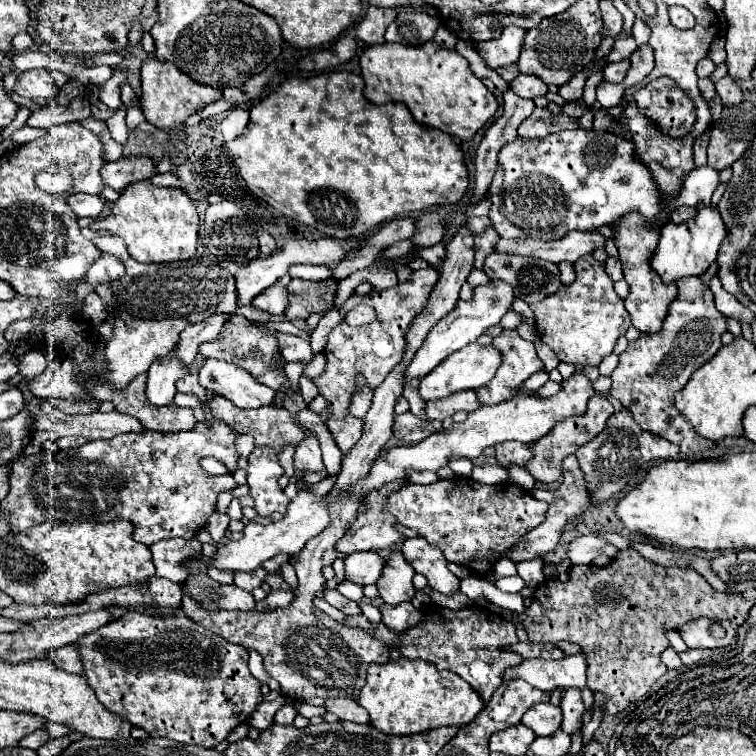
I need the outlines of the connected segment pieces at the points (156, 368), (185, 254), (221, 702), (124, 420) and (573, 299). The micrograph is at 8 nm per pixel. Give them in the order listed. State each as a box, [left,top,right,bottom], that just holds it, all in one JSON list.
[[146,355,188,407],[96,179,198,263],[76,611,264,749],[30,401,142,441],[532,255,630,367]]

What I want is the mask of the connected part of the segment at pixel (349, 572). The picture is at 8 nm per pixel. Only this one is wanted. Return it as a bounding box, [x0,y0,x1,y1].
[344,551,386,585]

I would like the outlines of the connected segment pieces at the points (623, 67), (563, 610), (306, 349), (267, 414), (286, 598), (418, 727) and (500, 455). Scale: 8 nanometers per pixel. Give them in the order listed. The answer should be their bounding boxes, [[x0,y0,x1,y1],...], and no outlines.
[[604,59,630,83],[518,549,752,715],[278,333,314,363],[210,397,306,449],[256,591,294,611],[358,657,484,735],[496,443,534,469]]

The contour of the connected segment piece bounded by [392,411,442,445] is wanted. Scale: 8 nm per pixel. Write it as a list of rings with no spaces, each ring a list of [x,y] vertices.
[[[410,411],[402,413],[402,415],[394,415],[394,437],[402,443],[402,445],[412,445],[412,443],[420,443],[422,439],[426,439],[426,433],[434,433],[438,431],[438,421],[422,421],[418,417],[414,417]]]

